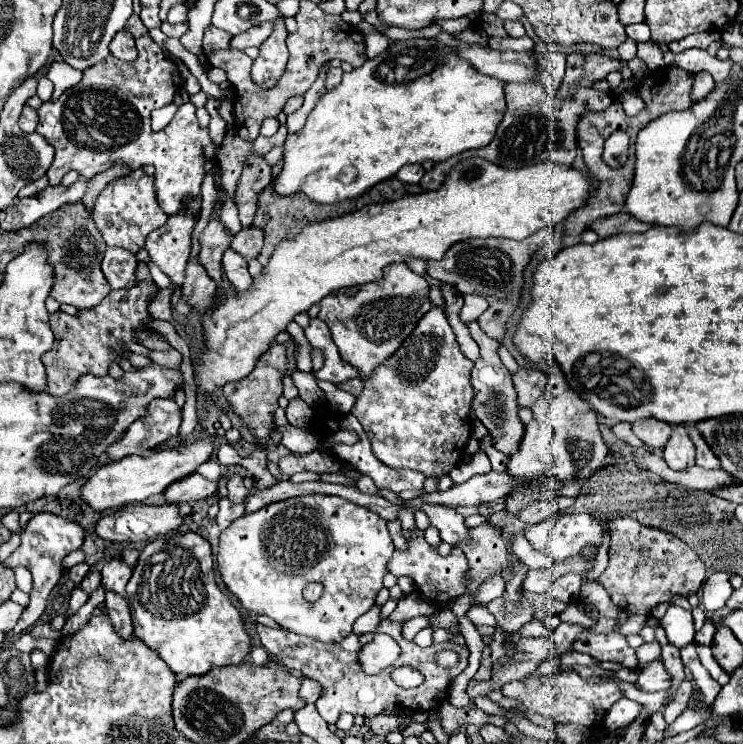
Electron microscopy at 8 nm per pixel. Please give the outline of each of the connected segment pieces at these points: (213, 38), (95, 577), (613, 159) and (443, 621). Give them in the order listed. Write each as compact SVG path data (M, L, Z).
M209 26L205 30L205 38L203 38L203 54L209 56L209 52L217 52L229 46L231 34L227 34L225 30L219 30L215 26Z
M89 572L89 576L85 576L85 580L79 584L79 588L87 594L93 594L99 586L101 586L101 574L99 572Z
M613 132L605 142L605 150L601 156L603 162L609 164L611 168L623 166L627 160L627 146L629 146L629 136L625 132Z
M443 609L433 615L431 624L433 627L450 629L452 626L458 625L459 621L452 611Z

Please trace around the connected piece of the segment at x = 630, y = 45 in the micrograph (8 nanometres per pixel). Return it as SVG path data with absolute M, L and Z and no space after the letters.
M627 38L627 40L619 46L619 58L621 58L623 62L627 62L627 60L635 58L635 50L637 50L637 42L631 40L631 38Z

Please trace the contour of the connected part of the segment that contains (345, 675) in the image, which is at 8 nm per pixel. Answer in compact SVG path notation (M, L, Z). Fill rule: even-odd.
M383 620L377 626L377 632L389 634L401 646L401 656L395 660L395 664L389 670L385 670L385 672L381 672L377 676L367 676L359 668L359 664L357 664L357 650L365 642L373 640L373 634L363 634L363 636L349 634L339 644L323 644L323 642L313 640L313 638L295 634L295 632L267 628L267 626L261 626L261 624L257 624L257 632L259 632L259 638L261 638L263 648L269 652L271 658L275 658L279 664L283 664L289 670L303 672L305 676L317 680L323 686L325 698L317 700L315 706L317 706L319 714L327 722L337 722L339 714L343 714L343 712L361 714L361 716L369 718L369 716L381 714L387 708L399 708L399 706L401 708L415 710L415 712L427 712L427 710L431 710L431 702L439 702L439 700L445 700L447 698L447 682L449 682L449 678L455 678L457 674L461 674L467 668L467 658L469 658L469 650L465 646L457 644L457 642L443 642L443 644L431 644L429 648L419 648L415 642L403 640L403 636L401 636L401 624L395 624L391 620ZM443 650L457 652L459 654L459 662L455 666L451 666L451 668L441 668L441 666L433 664L431 660L435 660L437 652L443 652ZM399 666L417 668L425 676L425 684L421 684L417 688L409 688L409 690L399 688L391 680L391 670L393 668L399 668Z

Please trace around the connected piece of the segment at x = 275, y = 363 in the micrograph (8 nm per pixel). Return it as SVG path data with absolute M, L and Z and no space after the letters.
M277 344L269 352L265 352L265 356L261 356L261 360L257 362L255 370L249 376L245 376L245 380L239 380L239 382L223 386L227 402L243 418L243 424L247 424L255 432L255 436L261 440L259 442L261 448L269 442L269 434L271 434L271 428L273 428L273 410L277 408L277 398L283 392L281 376L285 372L287 372L285 348L281 344Z

